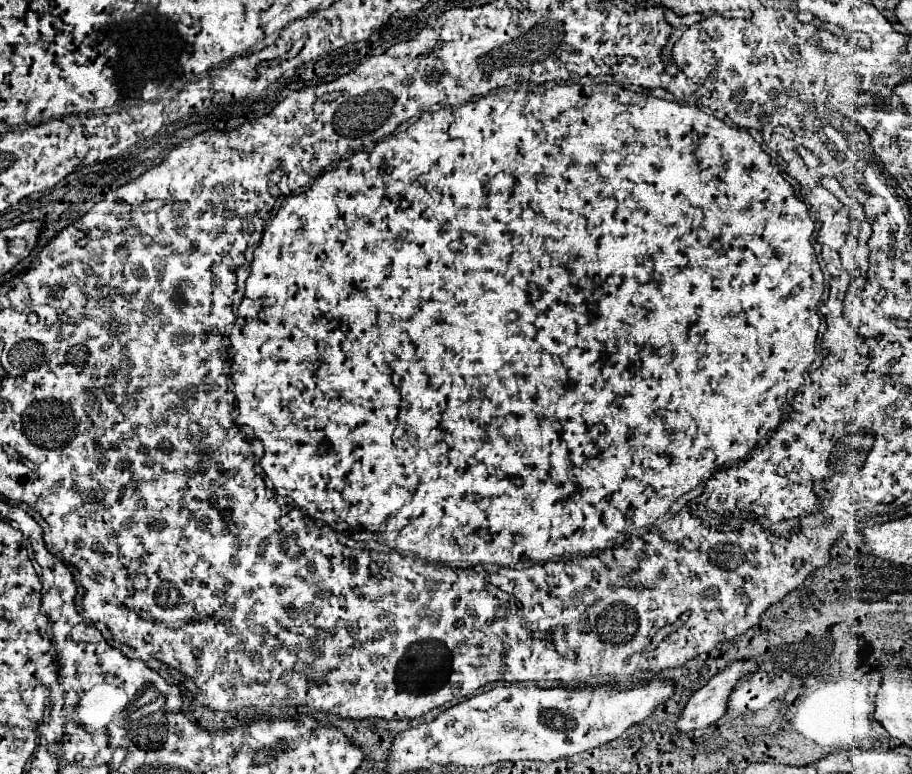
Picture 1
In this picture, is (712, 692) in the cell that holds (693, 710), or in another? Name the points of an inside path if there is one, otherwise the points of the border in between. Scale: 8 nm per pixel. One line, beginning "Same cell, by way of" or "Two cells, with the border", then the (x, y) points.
Same cell, by way of (703, 710)

